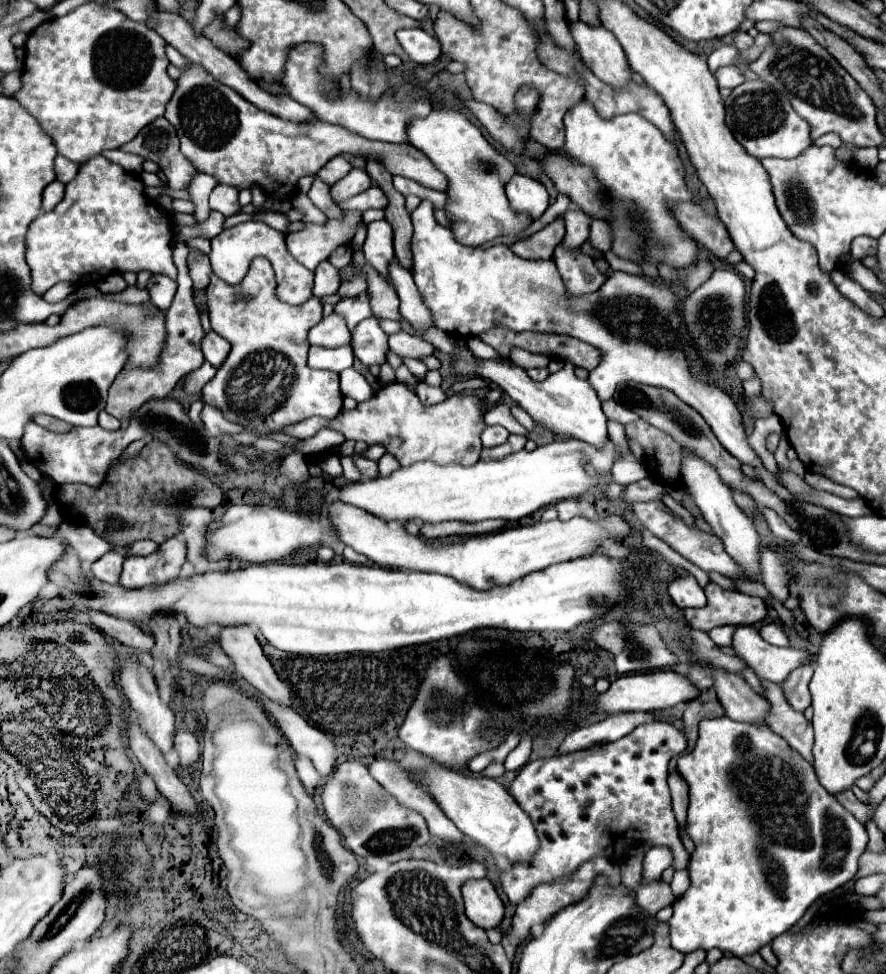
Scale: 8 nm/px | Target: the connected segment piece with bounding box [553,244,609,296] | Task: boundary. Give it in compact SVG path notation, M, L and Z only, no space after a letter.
M557 244L553 252L553 262L561 278L565 280L567 292L573 296L595 292L609 278L607 274L599 272L591 256L581 250L567 250L563 244Z

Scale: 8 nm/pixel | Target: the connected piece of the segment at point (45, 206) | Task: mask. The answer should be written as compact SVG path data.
M59 180L51 182L45 192L43 192L43 204L41 204L41 210L47 212L47 210L53 210L55 204L63 198L63 192L65 192L65 184L61 184Z

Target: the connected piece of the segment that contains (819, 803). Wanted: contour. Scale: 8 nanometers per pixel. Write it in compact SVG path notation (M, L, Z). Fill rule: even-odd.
M729 716L703 720L699 724L697 746L693 748L691 754L681 756L677 760L677 770L685 778L685 782L689 786L689 808L687 808L687 820L685 820L687 828L685 830L691 836L691 840L695 842L695 850L693 850L691 862L687 866L687 872L689 872L689 878L691 878L691 888L681 898L677 898L673 902L673 916L669 920L671 944L679 952L689 954L693 950L719 948L723 952L731 952L737 958L755 954L761 946L771 944L771 940L775 936L787 932L793 924L797 924L797 920L805 914L805 910L819 896L833 892L835 888L843 886L845 882L849 882L855 876L859 856L865 852L865 846L867 846L867 830L865 830L865 826L853 814L845 812L845 808L839 810L839 802L819 784L819 780L817 780L815 772L813 772L813 766L797 750L793 750L779 734L775 734L771 728L759 726L759 724L733 722L733 720L729 720Z

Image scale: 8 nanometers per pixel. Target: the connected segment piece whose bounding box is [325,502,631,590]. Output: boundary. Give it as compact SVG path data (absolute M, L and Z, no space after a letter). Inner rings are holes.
M333 502L325 508L329 518L333 520L339 540L347 546L355 548L359 554L365 554L371 562L383 568L397 570L419 570L419 572L437 572L455 578L461 584L469 584L469 588L493 588L493 584L511 584L527 576L529 572L543 570L547 566L589 556L599 546L599 538L623 538L629 534L629 524L621 516L609 516L605 520L587 520L573 518L567 522L535 522L531 526L511 526L499 532L467 536L453 544L429 542L421 536L411 536L401 522L383 522L377 516L369 516L365 510Z

